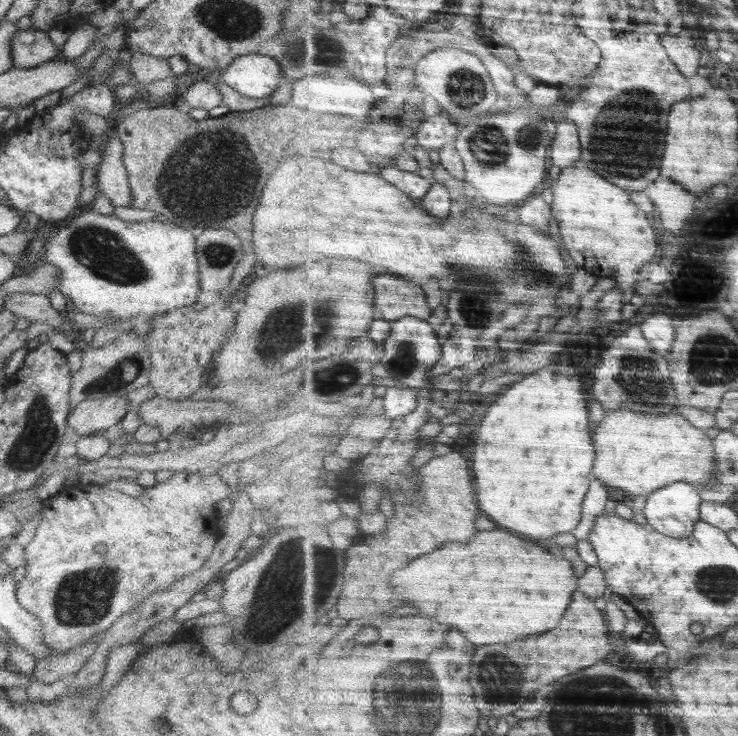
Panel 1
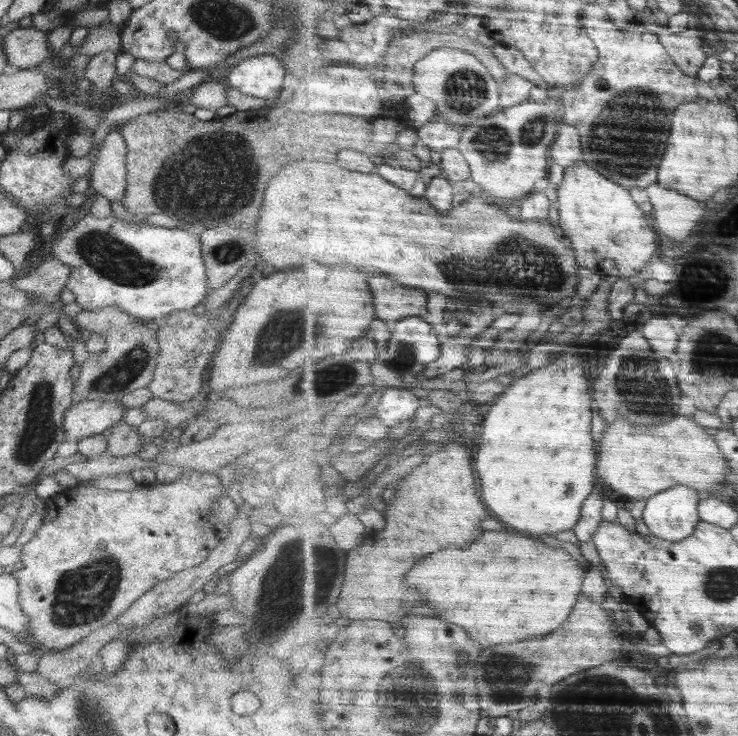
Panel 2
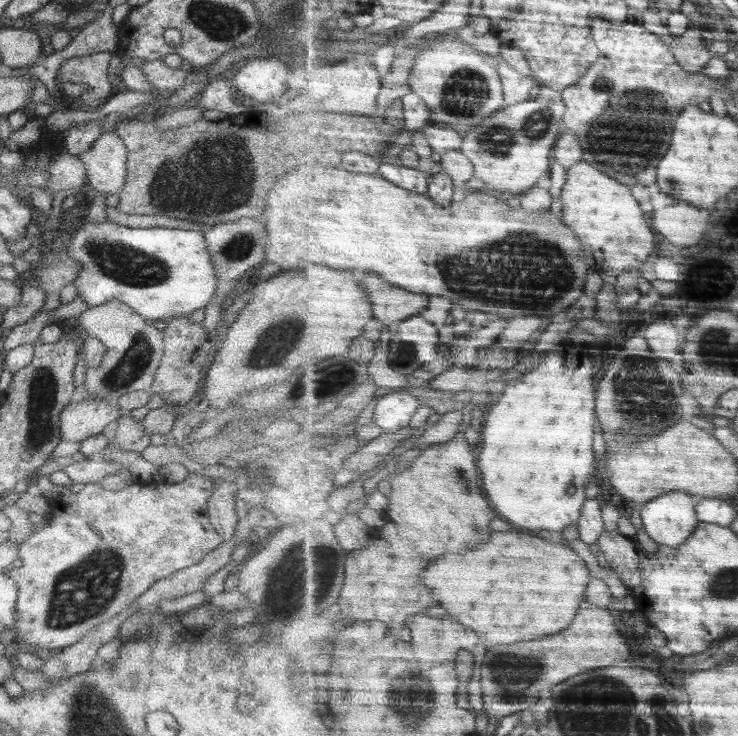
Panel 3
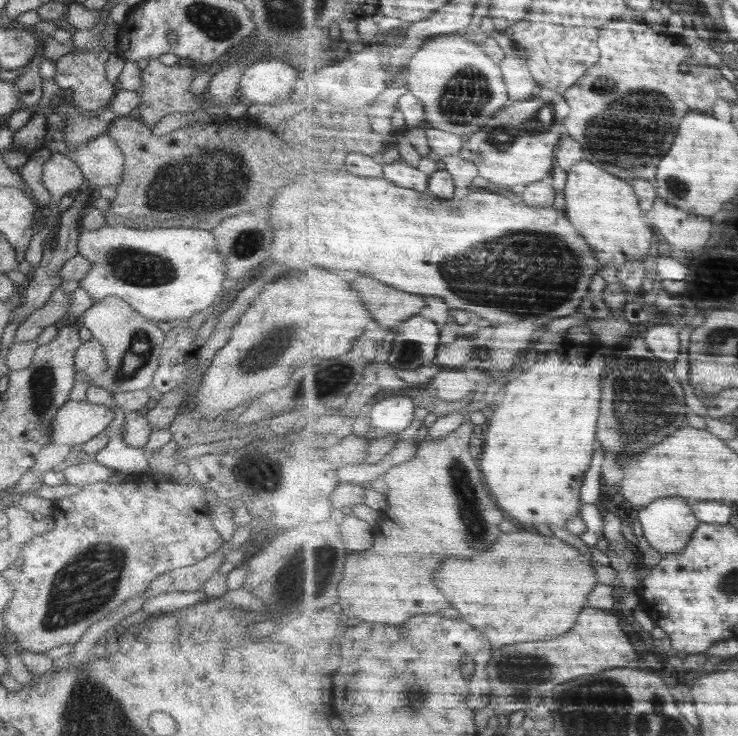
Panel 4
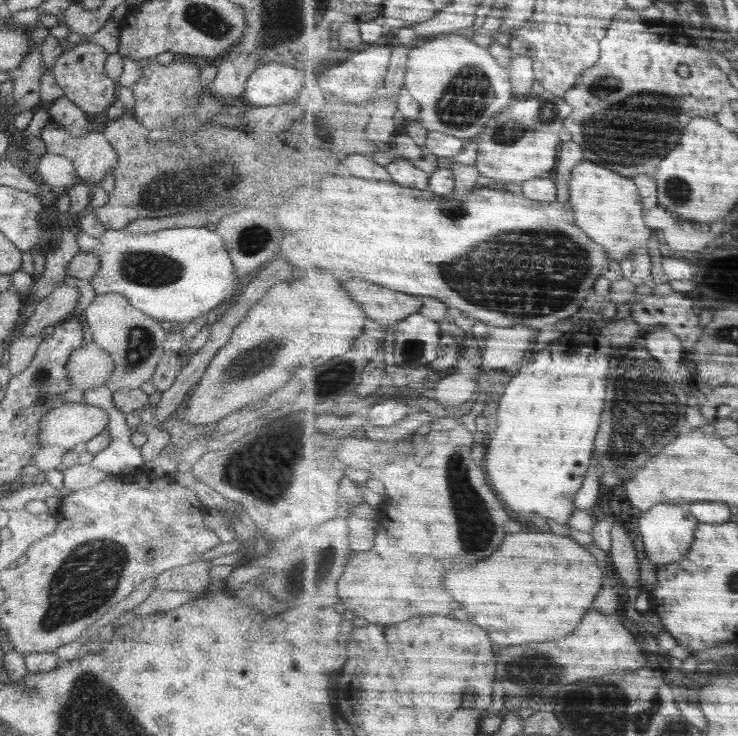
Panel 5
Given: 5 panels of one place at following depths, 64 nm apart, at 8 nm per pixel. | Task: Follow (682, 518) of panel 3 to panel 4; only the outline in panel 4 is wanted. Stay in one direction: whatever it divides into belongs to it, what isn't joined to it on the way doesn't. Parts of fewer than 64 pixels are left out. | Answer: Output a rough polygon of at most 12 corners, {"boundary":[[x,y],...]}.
{"boundary":[[683,496],[640,509],[644,536],[662,558],[682,553],[702,521]]}

